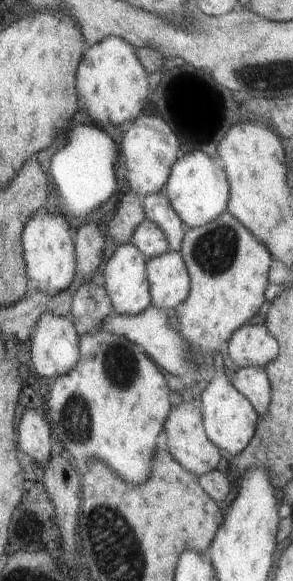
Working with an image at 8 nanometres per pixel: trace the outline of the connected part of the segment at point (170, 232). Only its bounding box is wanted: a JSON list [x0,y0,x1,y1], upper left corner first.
[142,191,185,251]

